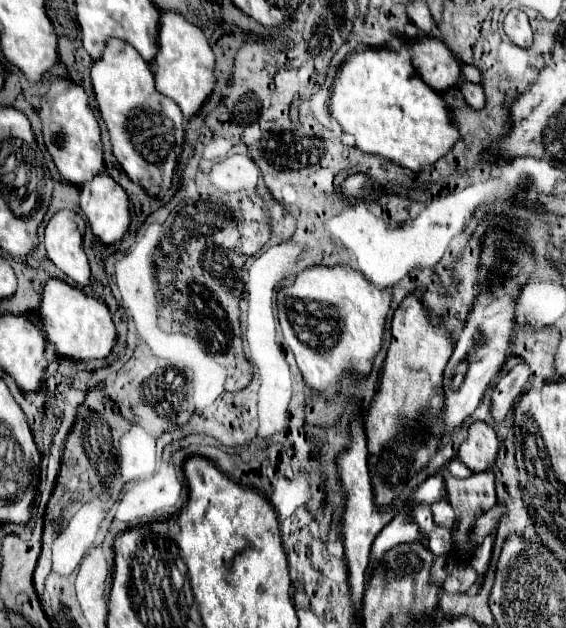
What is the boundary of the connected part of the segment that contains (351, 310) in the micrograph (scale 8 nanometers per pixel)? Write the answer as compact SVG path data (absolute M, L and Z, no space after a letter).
M347 264L307 268L297 276L295 284L279 290L277 308L279 308L283 338L295 354L297 366L303 374L307 388L311 388L325 400L331 400L341 392L341 380L345 376L355 376L355 378L369 376L373 360L381 350L385 318L387 318L391 300L393 300L393 294L389 288L377 288L375 284L365 280L363 274L359 274Z

